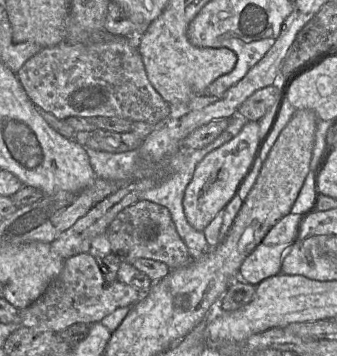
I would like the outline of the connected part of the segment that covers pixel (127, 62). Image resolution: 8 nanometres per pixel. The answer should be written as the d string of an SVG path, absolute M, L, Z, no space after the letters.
M115 37L110 41L94 44L60 42L43 48L29 58L17 72L17 77L31 101L56 118L70 116L119 117L156 125L169 114L169 105L150 83L137 49L136 38Z

